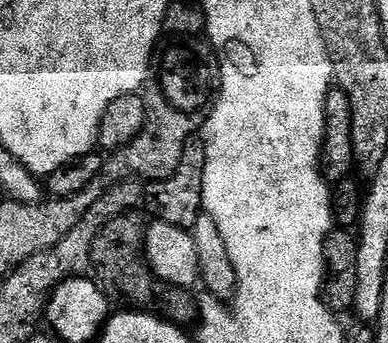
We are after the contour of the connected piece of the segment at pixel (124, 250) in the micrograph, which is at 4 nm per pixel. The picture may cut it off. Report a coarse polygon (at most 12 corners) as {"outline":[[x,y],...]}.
{"outline":[[139,211],[105,223],[91,269],[112,298],[191,327],[199,302],[156,277]]}

